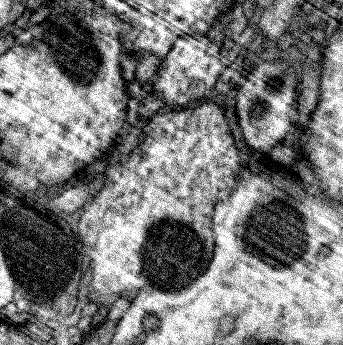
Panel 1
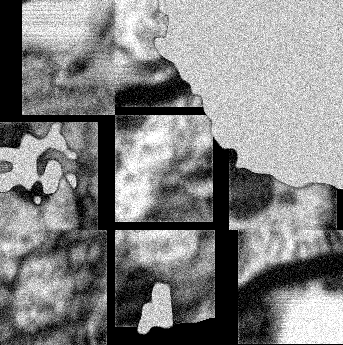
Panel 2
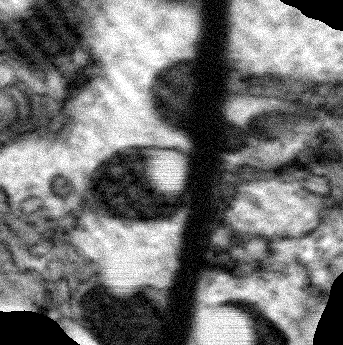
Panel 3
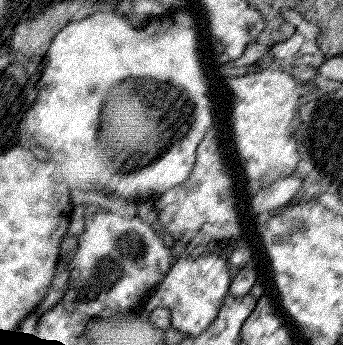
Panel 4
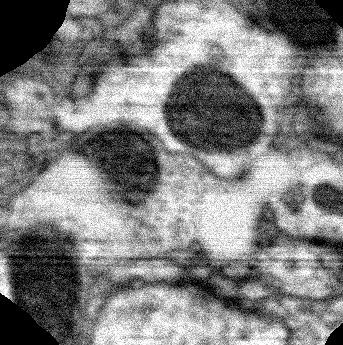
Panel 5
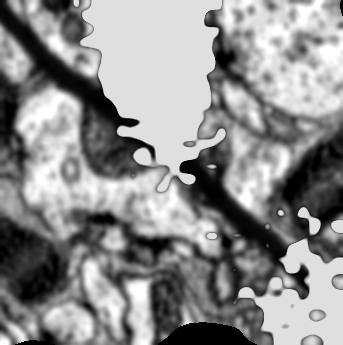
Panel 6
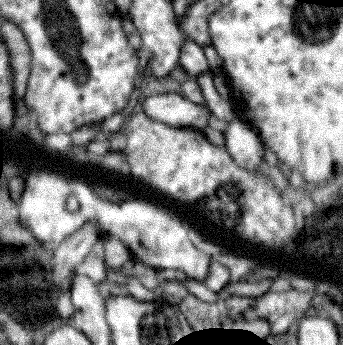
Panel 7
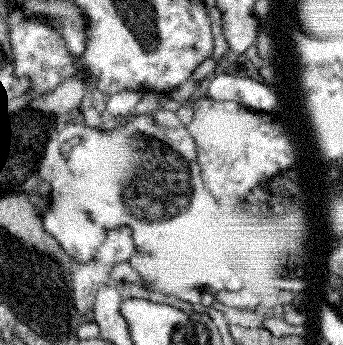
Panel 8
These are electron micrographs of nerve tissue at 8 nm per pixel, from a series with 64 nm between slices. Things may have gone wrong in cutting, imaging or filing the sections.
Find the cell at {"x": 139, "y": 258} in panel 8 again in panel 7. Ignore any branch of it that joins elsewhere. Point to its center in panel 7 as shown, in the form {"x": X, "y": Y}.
{"x": 117, "y": 254}

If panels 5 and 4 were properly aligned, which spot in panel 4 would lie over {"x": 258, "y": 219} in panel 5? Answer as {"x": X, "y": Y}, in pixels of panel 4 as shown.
{"x": 180, "y": 235}

